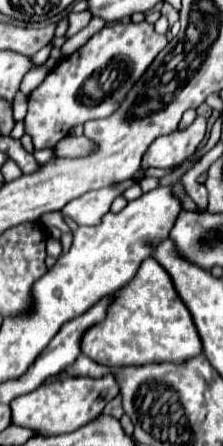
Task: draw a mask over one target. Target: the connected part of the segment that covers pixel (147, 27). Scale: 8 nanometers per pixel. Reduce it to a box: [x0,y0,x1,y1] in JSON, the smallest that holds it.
[25,22,167,150]

